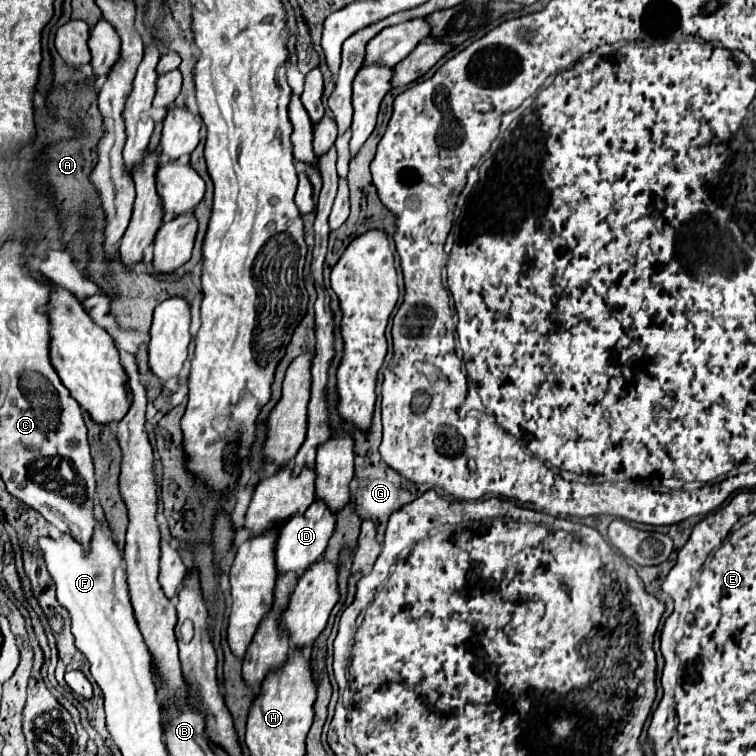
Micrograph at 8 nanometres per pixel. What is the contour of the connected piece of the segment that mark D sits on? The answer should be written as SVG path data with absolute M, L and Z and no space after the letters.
M315 500L311 504L311 508L307 508L301 516L289 518L285 524L281 524L281 532L279 532L279 540L277 540L277 550L275 550L275 560L277 560L277 570L281 574L293 570L297 574L303 574L313 562L317 562L325 548L327 542L335 530L335 522L337 516L335 512L329 512L329 508L325 508L325 504L321 504L321 500Z

